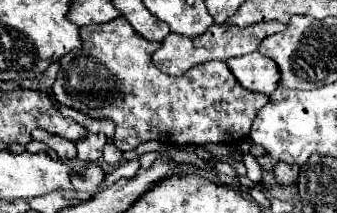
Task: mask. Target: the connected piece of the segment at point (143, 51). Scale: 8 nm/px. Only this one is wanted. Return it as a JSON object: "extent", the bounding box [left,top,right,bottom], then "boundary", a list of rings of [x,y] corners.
{"extent":[54,17,268,151],"boundary":[[[116,17],[108,23],[80,27],[82,47],[66,53],[60,59],[60,71],[54,81],[54,97],[60,105],[72,107],[94,119],[112,119],[116,123],[114,143],[120,151],[132,151],[144,141],[166,141],[166,143],[238,143],[248,137],[254,115],[268,103],[262,93],[246,91],[238,87],[234,75],[224,61],[210,61],[190,67],[180,77],[170,77],[162,73],[152,63],[152,53],[160,47],[156,41],[142,39],[124,17]]]}

